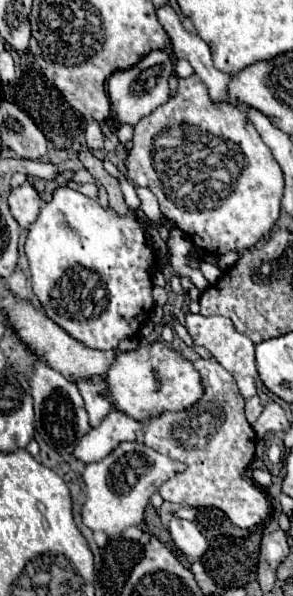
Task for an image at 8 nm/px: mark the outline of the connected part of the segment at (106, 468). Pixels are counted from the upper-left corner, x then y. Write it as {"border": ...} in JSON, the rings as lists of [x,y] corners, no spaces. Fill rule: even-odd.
{"border":[[[122,443],[98,463],[86,465],[82,479],[86,487],[86,501],[82,505],[82,521],[92,531],[102,531],[108,537],[124,533],[130,525],[140,525],[150,495],[184,465],[160,455],[144,443]]]}

